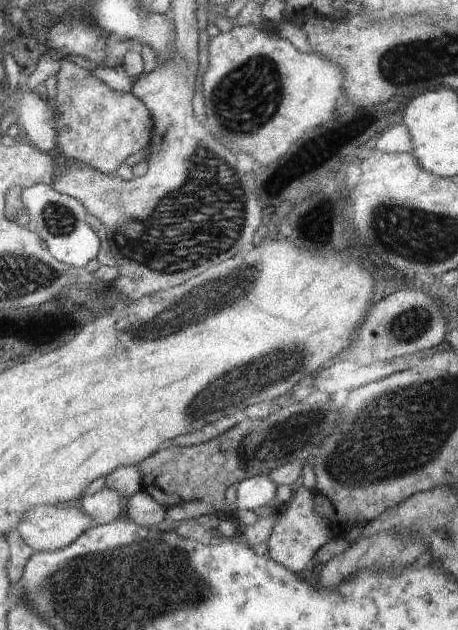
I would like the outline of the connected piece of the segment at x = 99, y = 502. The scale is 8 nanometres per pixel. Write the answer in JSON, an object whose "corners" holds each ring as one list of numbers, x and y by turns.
{"corners":[[104,488,81,500,81,510,92,518,93,526,106,525,121,518,124,499,111,489]]}

